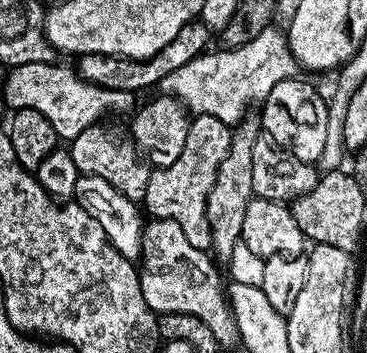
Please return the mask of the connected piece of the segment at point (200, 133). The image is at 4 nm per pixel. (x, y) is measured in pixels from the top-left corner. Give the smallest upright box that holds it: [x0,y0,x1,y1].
[143,114,232,251]

